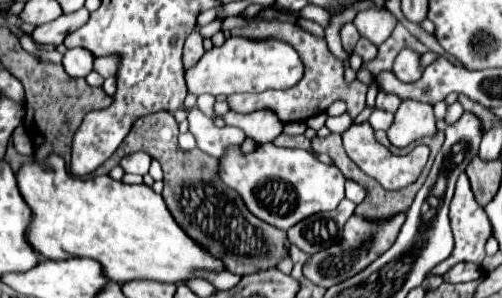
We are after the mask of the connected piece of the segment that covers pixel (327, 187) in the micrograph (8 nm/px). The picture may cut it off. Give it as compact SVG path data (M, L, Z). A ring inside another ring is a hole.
M273 142L259 144L257 150L249 154L241 152L241 146L227 146L219 158L217 178L243 198L253 216L279 230L289 230L311 214L335 210L345 198L345 176L337 166L319 162L307 150L283 148Z

